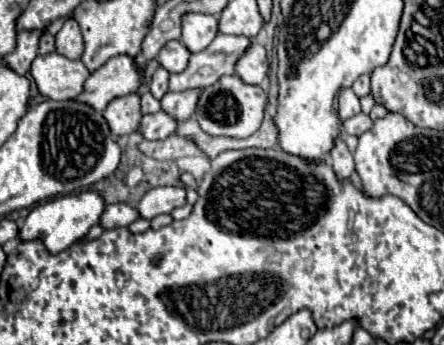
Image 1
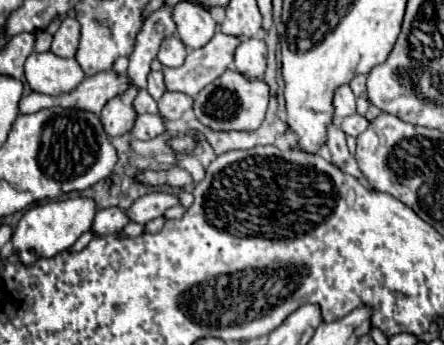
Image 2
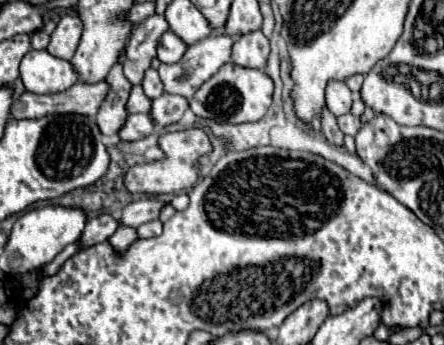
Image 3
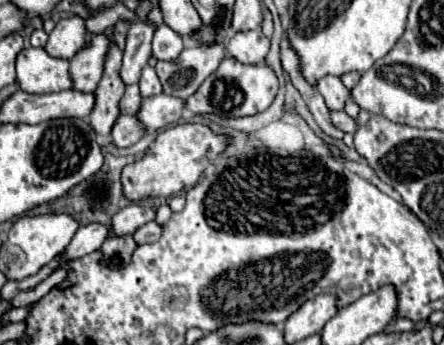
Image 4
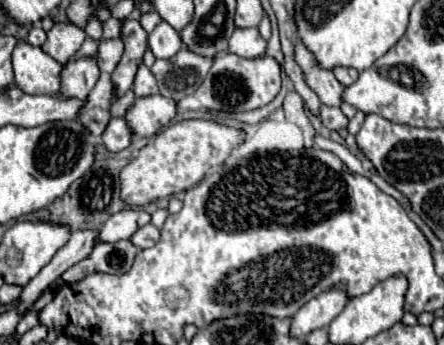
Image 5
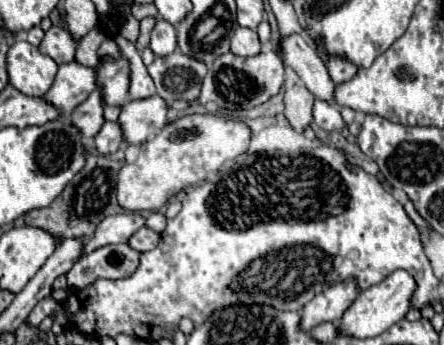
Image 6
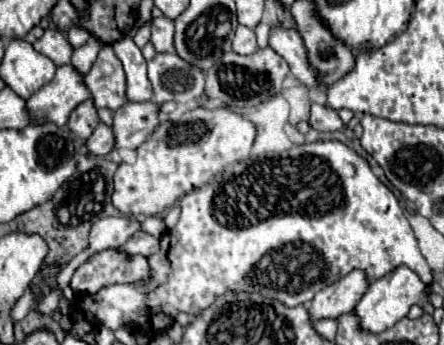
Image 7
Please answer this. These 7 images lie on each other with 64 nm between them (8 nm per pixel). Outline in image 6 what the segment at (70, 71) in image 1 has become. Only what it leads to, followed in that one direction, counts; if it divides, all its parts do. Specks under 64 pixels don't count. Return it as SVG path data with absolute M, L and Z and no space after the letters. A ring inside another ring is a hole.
M16 40L8 50L10 84L26 96L44 96L52 88L58 64L36 46Z

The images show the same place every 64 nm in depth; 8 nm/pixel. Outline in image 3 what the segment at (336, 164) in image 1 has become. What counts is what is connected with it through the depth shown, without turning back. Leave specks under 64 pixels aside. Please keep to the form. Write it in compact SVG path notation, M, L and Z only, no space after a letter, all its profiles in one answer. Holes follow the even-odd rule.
M326 108L322 110L322 134L326 136L326 140L334 146L344 146L344 134L342 134L338 124L336 124L336 116L332 116L332 112L328 112Z

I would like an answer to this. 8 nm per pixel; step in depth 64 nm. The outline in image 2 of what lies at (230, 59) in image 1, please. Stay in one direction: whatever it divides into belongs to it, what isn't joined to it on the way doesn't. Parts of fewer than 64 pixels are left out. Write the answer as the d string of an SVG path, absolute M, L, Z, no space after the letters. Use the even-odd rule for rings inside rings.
M216 32L204 48L190 50L180 68L162 68L168 90L196 96L204 86L222 76L224 70L232 68L236 44L240 44L238 36Z

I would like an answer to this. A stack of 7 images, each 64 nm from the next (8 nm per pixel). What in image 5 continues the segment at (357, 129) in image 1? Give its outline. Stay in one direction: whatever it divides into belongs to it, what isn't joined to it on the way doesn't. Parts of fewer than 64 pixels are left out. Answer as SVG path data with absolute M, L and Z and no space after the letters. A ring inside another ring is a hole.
M322 106L320 118L322 118L322 124L324 124L326 128L330 128L330 130L342 130L342 128L348 128L348 118L342 114L340 108Z

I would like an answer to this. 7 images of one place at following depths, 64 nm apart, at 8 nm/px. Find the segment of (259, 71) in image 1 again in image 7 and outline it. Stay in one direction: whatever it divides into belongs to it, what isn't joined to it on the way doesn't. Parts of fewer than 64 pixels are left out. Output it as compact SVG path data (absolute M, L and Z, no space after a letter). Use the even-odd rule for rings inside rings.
M238 26L236 28L236 36L232 40L232 50L236 54L252 54L252 52L256 52L258 44L256 44L254 30L250 30L246 26Z

